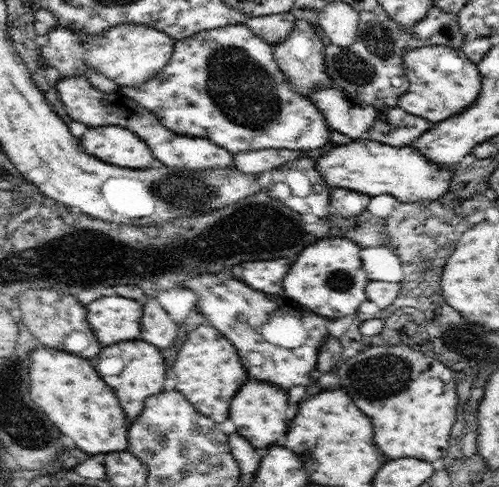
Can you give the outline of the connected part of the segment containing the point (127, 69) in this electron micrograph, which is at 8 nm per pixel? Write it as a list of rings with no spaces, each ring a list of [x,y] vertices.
[[[119,24],[97,36],[86,36],[82,32],[57,26],[40,40],[40,55],[43,64],[58,70],[57,80],[85,74],[87,69],[97,69],[120,89],[125,86],[140,88],[165,68],[172,57],[175,41],[165,32],[137,24]]]

